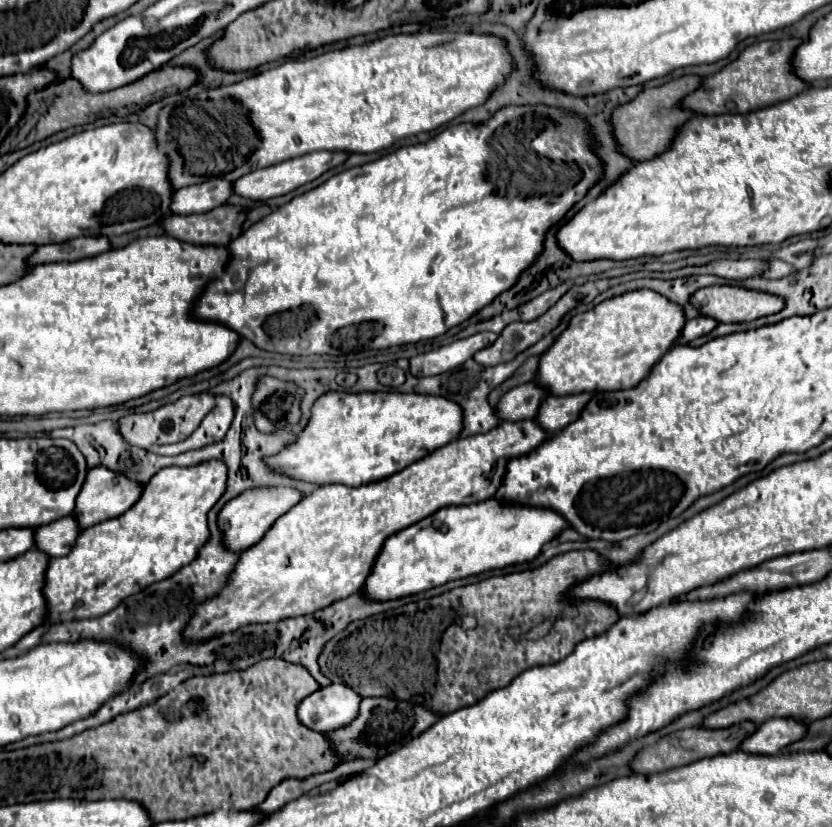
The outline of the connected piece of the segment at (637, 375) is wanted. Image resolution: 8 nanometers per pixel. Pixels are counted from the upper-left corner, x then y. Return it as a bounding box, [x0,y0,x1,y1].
[536,289,686,395]

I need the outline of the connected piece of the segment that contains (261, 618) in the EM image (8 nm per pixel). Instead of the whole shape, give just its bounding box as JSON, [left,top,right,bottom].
[184,419,550,639]

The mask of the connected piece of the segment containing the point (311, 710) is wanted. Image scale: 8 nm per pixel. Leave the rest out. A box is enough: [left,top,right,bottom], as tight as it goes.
[298,685,360,733]

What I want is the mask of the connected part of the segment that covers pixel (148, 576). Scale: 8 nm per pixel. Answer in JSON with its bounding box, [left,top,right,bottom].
[44,461,228,625]

